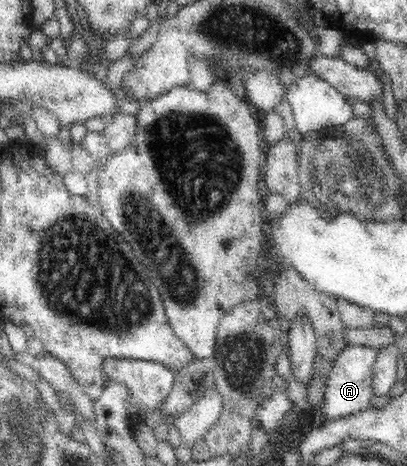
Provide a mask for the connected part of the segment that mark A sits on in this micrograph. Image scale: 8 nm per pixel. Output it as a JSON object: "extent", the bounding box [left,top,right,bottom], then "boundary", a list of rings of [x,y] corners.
{"extent":[317,345,377,421],"boundary":[[[365,345],[346,346],[336,356],[326,378],[323,400],[317,410],[322,412],[324,421],[346,418],[371,408],[370,399],[374,397],[374,392],[372,392],[373,365],[376,356],[377,350]]]}

